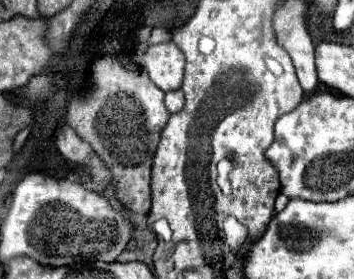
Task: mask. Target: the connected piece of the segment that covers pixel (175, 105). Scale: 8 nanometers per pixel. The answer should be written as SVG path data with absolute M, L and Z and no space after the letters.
M177 89L177 91L169 91L169 93L165 93L165 105L167 105L167 109L169 109L171 113L181 111L181 109L183 109L183 105L185 105L183 91L181 91L181 89Z

